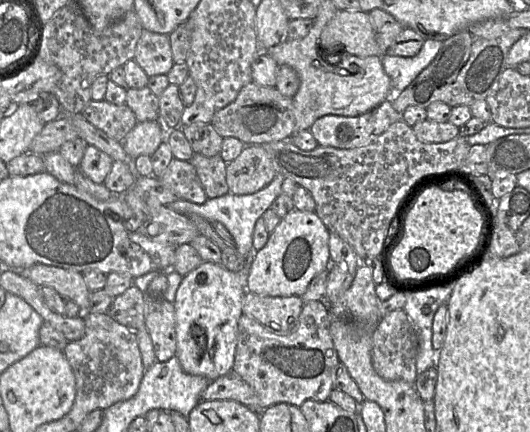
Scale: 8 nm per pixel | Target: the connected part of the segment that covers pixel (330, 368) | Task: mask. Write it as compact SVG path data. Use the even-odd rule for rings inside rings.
M324 300L305 303L297 326L286 336L269 332L246 314L239 318L232 372L253 388L261 410L277 403L300 407L306 400L328 400L339 362L330 334L328 304Z

